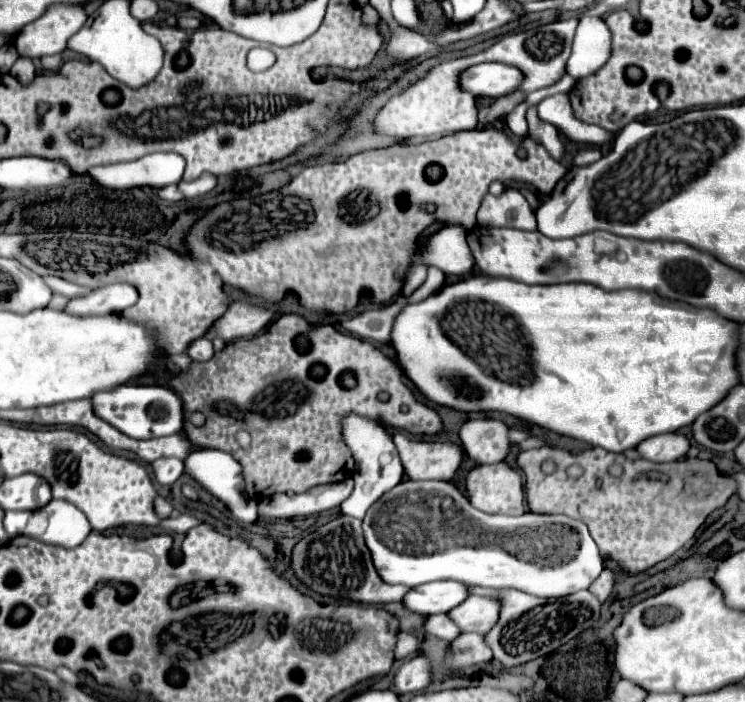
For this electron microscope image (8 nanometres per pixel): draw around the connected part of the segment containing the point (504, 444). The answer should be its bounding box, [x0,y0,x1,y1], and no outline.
[460,419,510,463]

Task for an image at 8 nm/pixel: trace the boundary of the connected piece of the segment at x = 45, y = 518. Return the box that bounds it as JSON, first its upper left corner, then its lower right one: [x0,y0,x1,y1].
[4,499,92,549]

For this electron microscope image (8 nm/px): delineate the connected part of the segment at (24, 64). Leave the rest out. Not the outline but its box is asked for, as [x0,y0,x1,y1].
[10,57,36,85]

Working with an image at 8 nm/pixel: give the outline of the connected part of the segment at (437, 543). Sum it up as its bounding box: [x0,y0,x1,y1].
[362,479,604,599]

